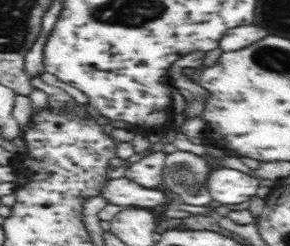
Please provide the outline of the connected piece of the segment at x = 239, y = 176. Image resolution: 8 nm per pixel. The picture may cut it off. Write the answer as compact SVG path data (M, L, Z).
M219 168L209 173L206 189L211 192L215 202L221 204L241 204L255 196L259 190L259 178L233 168Z

